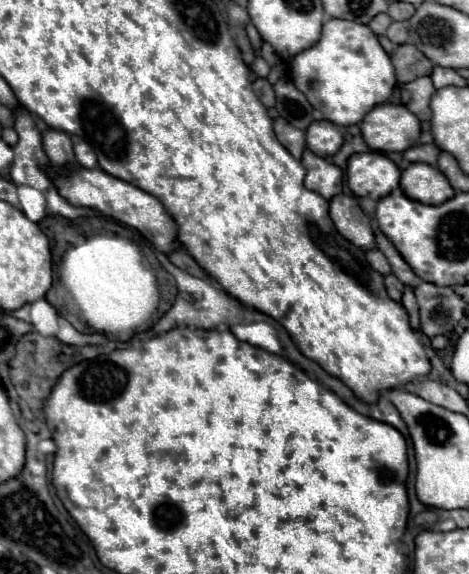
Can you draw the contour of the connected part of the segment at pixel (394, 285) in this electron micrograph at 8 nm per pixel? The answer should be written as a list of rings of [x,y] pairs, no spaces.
[[[388,274],[388,276],[384,278],[384,284],[386,284],[386,290],[388,290],[388,296],[390,296],[394,302],[400,304],[402,292],[404,292],[404,284],[402,284],[394,274]]]

